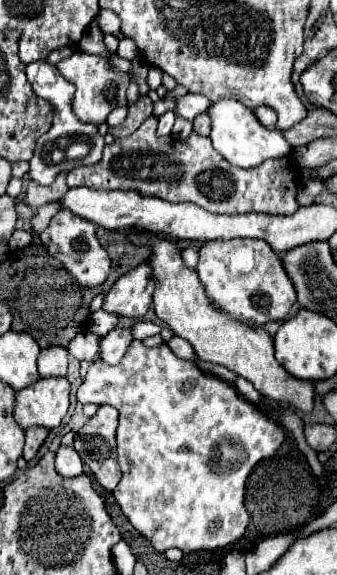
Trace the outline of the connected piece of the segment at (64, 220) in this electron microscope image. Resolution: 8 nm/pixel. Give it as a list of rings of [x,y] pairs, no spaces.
[[[60,210],[50,220],[48,230],[40,234],[40,240],[42,244],[46,244],[48,254],[58,258],[82,286],[100,286],[106,280],[106,274],[110,270],[110,258],[96,238],[96,226],[84,222],[82,218],[76,218],[70,210]]]

